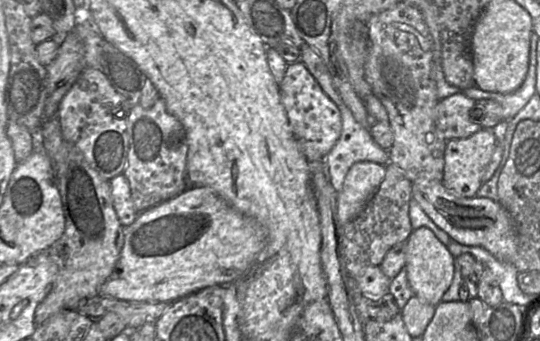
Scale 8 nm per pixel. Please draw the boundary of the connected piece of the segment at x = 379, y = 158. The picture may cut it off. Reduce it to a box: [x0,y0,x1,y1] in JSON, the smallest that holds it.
[325,101,389,192]

